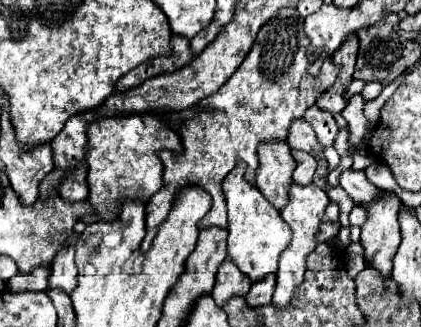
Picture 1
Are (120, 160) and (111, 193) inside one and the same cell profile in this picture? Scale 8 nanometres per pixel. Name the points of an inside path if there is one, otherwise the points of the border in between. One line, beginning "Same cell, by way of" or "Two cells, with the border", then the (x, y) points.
Same cell, by way of (113, 188)

